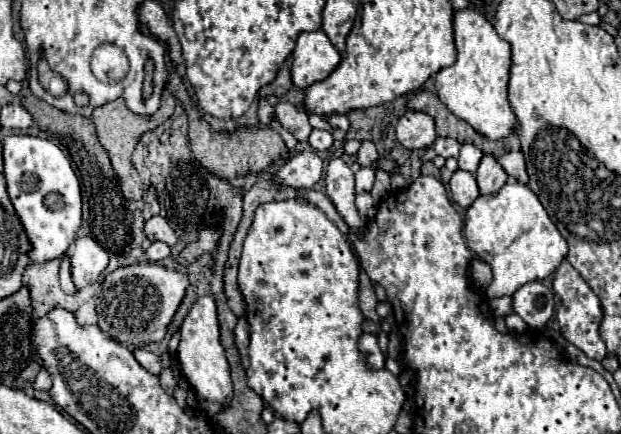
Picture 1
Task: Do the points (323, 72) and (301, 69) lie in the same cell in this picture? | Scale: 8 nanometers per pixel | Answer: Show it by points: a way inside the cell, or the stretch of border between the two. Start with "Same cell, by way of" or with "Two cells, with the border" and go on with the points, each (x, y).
Same cell, by way of (312, 71)

